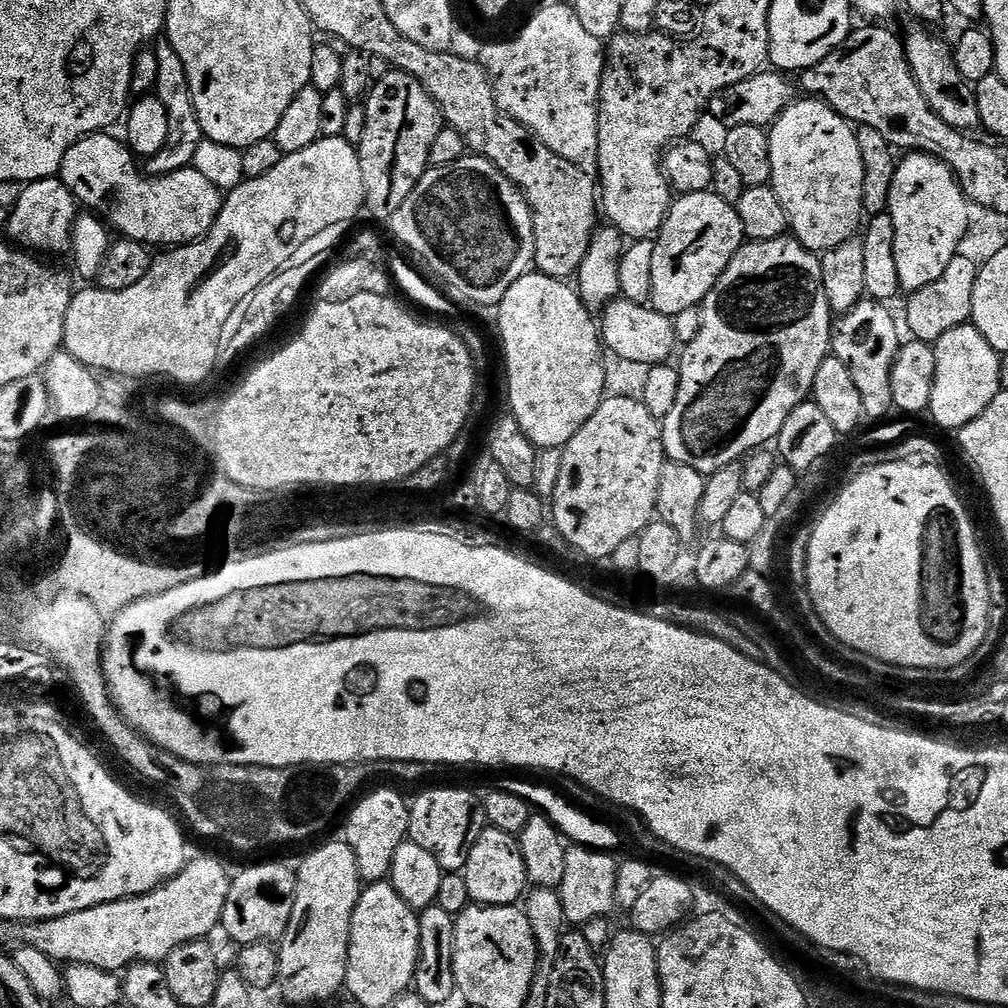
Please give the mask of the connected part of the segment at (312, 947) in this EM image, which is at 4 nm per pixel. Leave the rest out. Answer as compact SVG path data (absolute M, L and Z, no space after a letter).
M336 838L321 848L316 848L304 861L296 875L296 897L293 914L290 916L288 929L278 941L280 953L279 978L284 984L284 999L292 1004L316 1004L319 1000L328 1000L336 991L344 988L346 978L346 962L350 946L350 922L354 914L354 906L362 891L362 881L358 874L358 862L354 858L354 850Z

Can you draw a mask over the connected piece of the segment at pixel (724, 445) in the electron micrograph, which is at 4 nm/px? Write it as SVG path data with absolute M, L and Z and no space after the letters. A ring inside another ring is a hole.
M785 234L774 238L770 242L748 242L734 254L730 266L714 282L710 294L706 294L704 303L700 308L702 326L700 333L694 338L694 342L683 345L679 353L680 381L678 382L678 399L674 401L674 410L670 410L668 416L663 417L664 430L664 454L671 463L685 464L694 470L705 474L711 474L722 470L722 466L730 466L743 461L749 454L763 449L765 446L779 437L782 426L786 426L786 418L790 418L790 412L794 406L805 403L812 395L814 380L818 378L818 366L822 366L824 359L832 351L832 329L834 327L834 313L830 302L826 298L826 286L822 282L822 266L820 256L803 248L791 235Z

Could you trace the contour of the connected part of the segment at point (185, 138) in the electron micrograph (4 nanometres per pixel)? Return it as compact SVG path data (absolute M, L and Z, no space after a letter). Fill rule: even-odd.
M167 38L157 39L154 51L158 58L158 82L154 95L162 102L162 106L166 106L166 118L170 118L170 131L166 138L166 146L162 146L158 154L147 157L146 172L149 177L165 176L189 167L194 154L198 154L198 146L206 139L198 122L198 114L194 110L194 98L190 94L190 82L186 78L186 66L182 66L182 58L178 58L174 46Z

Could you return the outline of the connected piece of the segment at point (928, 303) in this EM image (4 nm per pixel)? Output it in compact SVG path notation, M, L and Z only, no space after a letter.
M958 254L952 259L950 266L946 266L938 282L930 282L930 286L922 286L922 290L907 297L908 309L904 316L908 319L909 330L912 331L911 339L935 345L936 340L946 334L946 330L954 330L971 321L977 271L978 266L974 261Z

